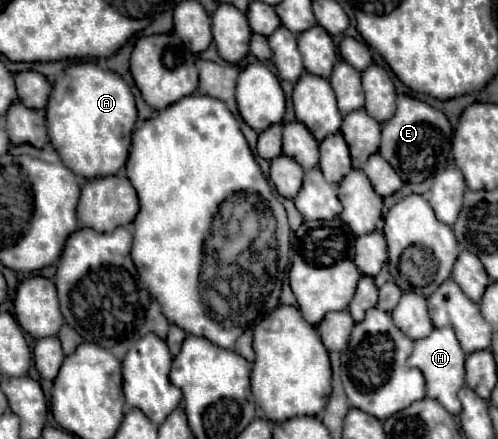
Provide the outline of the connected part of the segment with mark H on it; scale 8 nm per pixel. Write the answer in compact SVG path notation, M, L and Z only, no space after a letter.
M451 327L433 329L433 333L429 337L415 341L415 349L407 363L409 363L409 367L421 369L421 373L427 381L427 397L439 401L451 415L461 413L461 401L459 401L457 393L465 385L465 353Z

